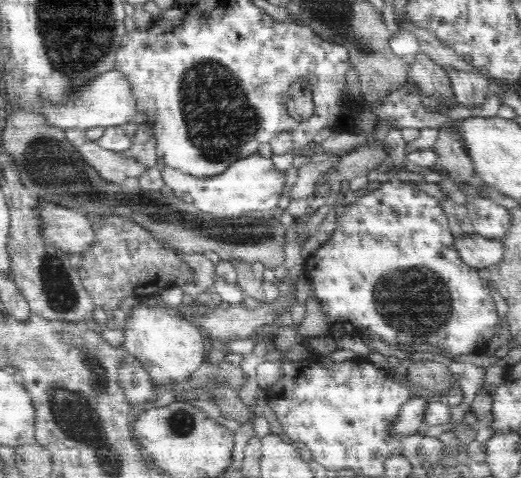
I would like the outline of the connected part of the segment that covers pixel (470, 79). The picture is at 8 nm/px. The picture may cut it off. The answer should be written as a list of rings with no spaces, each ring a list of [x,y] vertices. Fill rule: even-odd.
[[[445,69],[451,80],[451,89],[455,94],[457,104],[468,108],[483,106],[489,97],[489,85],[492,79],[485,75],[463,70]]]

